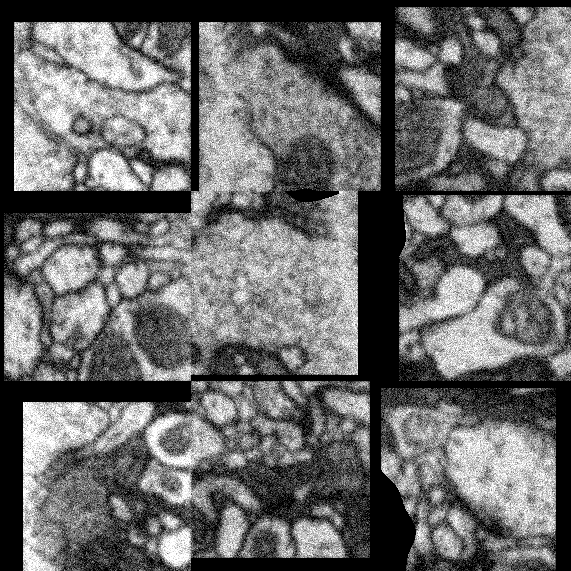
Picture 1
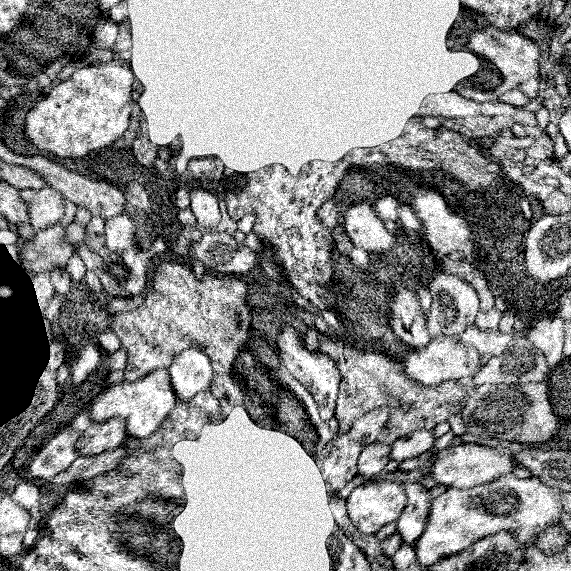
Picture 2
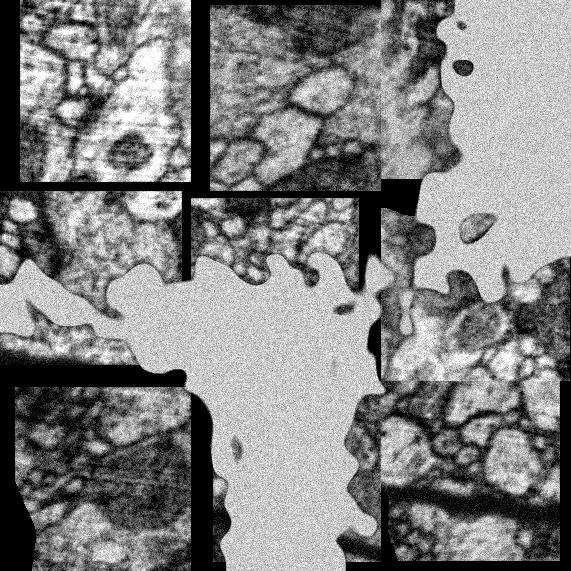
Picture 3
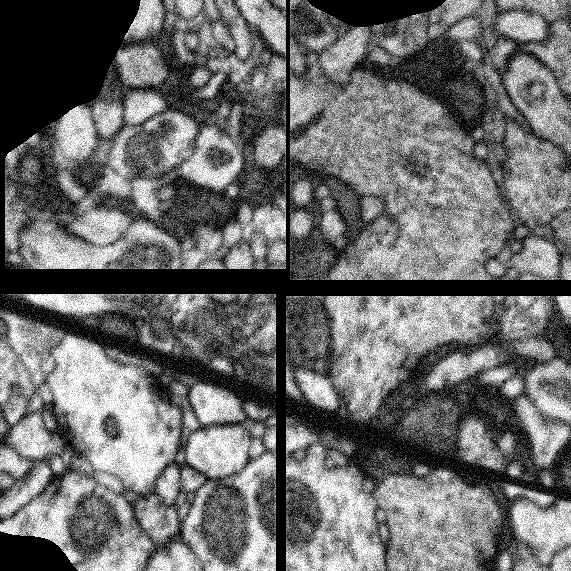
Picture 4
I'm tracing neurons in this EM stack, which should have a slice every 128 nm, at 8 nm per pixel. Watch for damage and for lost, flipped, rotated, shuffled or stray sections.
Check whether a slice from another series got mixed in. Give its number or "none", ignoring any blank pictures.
none

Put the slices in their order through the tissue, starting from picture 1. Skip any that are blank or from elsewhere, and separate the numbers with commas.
1, 4, 3, 2

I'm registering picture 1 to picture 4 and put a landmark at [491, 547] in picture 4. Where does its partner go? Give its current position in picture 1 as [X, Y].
[328, 56]

